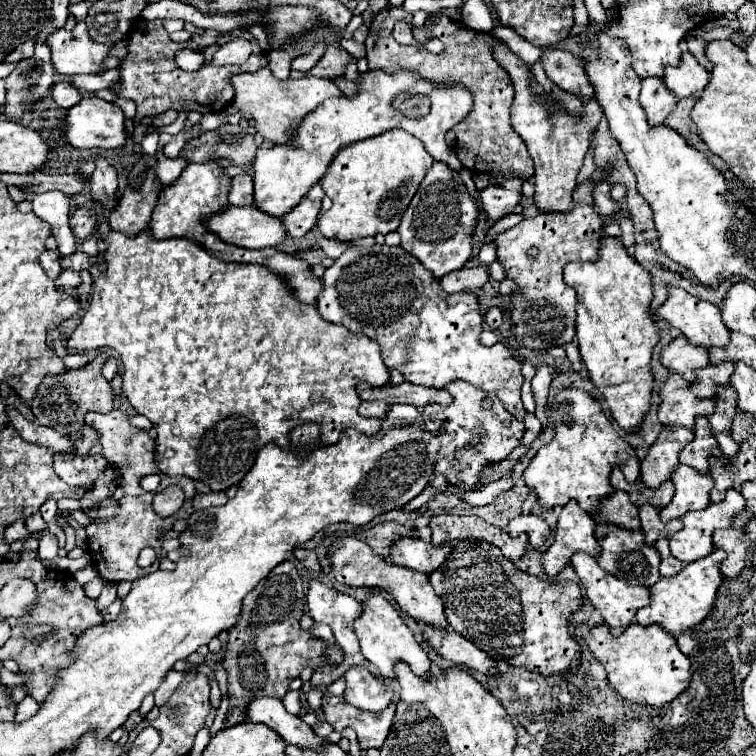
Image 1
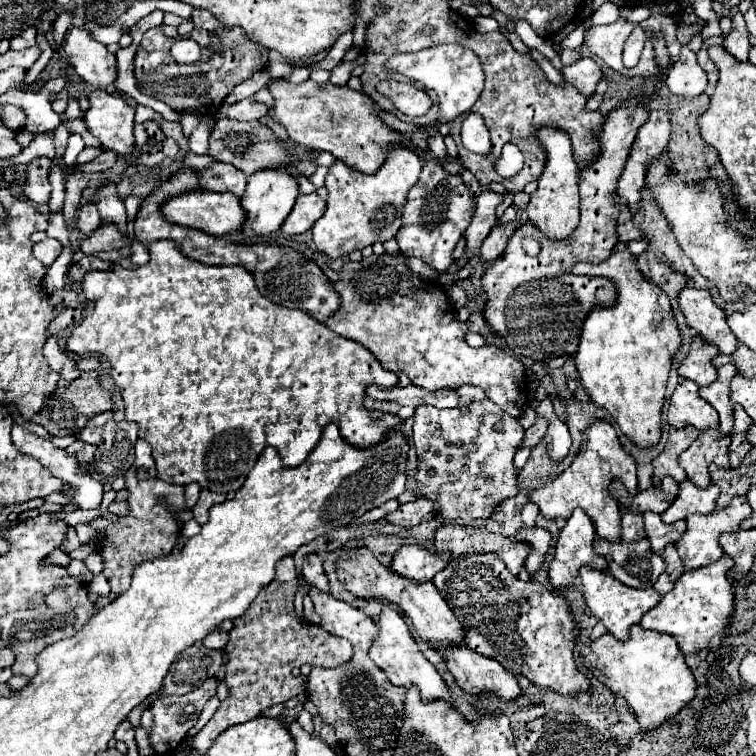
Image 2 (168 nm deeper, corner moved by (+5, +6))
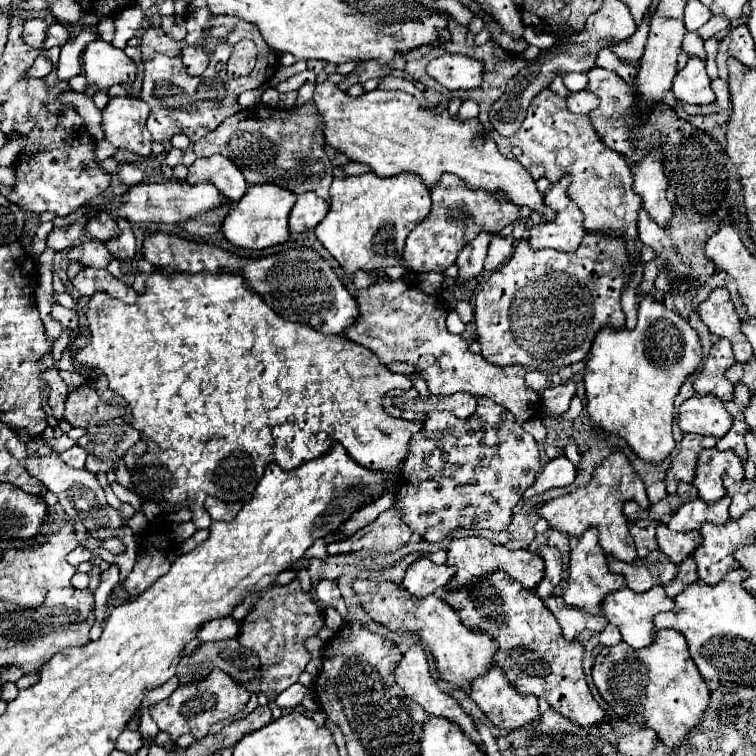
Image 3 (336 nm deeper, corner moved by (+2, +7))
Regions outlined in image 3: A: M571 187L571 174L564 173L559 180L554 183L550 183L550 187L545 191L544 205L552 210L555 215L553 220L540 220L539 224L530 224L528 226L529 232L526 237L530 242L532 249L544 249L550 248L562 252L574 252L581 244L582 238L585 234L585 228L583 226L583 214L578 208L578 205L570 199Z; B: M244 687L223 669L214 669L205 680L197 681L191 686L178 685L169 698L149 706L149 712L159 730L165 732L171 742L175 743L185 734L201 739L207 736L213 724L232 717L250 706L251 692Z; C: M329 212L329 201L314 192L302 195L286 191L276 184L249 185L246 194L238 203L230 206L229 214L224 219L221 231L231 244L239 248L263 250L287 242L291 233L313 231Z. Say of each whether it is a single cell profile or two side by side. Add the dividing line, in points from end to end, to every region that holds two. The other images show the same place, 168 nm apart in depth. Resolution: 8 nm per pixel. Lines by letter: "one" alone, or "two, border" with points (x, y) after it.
A: one
B: one
C: two, border (297, 195), (288, 214), (288, 229), (291, 232)

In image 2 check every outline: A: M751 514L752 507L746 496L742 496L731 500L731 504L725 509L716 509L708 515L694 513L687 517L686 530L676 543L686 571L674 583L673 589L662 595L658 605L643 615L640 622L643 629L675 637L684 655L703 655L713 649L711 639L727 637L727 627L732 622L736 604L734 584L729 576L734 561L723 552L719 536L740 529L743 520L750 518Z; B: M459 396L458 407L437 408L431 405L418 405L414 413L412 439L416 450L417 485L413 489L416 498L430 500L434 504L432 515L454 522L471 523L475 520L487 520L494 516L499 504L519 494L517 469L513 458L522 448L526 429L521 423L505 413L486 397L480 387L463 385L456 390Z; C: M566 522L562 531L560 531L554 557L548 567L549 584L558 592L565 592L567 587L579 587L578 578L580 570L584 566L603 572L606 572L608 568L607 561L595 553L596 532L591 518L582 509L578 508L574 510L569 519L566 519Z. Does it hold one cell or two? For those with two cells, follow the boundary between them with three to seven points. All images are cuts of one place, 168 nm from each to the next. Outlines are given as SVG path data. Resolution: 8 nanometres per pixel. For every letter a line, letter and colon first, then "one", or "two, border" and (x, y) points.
A: two, border (726, 554), (711, 564), (686, 570)
B: one
C: one

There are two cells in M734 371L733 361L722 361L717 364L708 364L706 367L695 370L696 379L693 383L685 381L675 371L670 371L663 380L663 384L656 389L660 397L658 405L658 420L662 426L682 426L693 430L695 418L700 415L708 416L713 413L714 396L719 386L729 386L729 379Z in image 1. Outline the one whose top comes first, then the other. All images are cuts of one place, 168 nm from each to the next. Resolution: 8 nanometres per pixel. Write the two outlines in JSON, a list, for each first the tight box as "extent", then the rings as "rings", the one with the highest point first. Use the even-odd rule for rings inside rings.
[{"extent":[690,361,734,399],"rings":[[[722,361],[708,364],[695,370],[696,379],[690,383],[693,395],[700,398],[713,399],[719,386],[729,386],[729,379],[734,371],[733,361]]]},{"extent":[656,371,713,430],"rings":[[[670,371],[663,384],[656,389],[660,397],[658,420],[662,426],[682,426],[693,430],[695,418],[713,413],[713,399],[693,395],[690,382],[685,381],[675,371]]]}]

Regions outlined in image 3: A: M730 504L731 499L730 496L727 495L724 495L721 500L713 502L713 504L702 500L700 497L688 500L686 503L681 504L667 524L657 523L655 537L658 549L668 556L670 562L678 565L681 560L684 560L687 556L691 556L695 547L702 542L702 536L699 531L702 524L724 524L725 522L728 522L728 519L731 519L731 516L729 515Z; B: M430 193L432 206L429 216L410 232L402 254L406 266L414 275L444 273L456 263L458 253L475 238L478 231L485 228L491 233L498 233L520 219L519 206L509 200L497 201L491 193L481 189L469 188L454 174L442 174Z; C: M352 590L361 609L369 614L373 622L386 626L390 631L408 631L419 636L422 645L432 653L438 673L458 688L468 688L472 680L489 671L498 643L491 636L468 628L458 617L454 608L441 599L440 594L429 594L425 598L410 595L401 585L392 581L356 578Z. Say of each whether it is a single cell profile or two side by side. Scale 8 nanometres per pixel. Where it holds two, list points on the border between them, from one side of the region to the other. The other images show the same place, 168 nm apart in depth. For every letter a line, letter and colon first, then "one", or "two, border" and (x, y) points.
A: two, border (667, 524), (675, 531), (694, 529), (698, 531)
B: one
C: one

